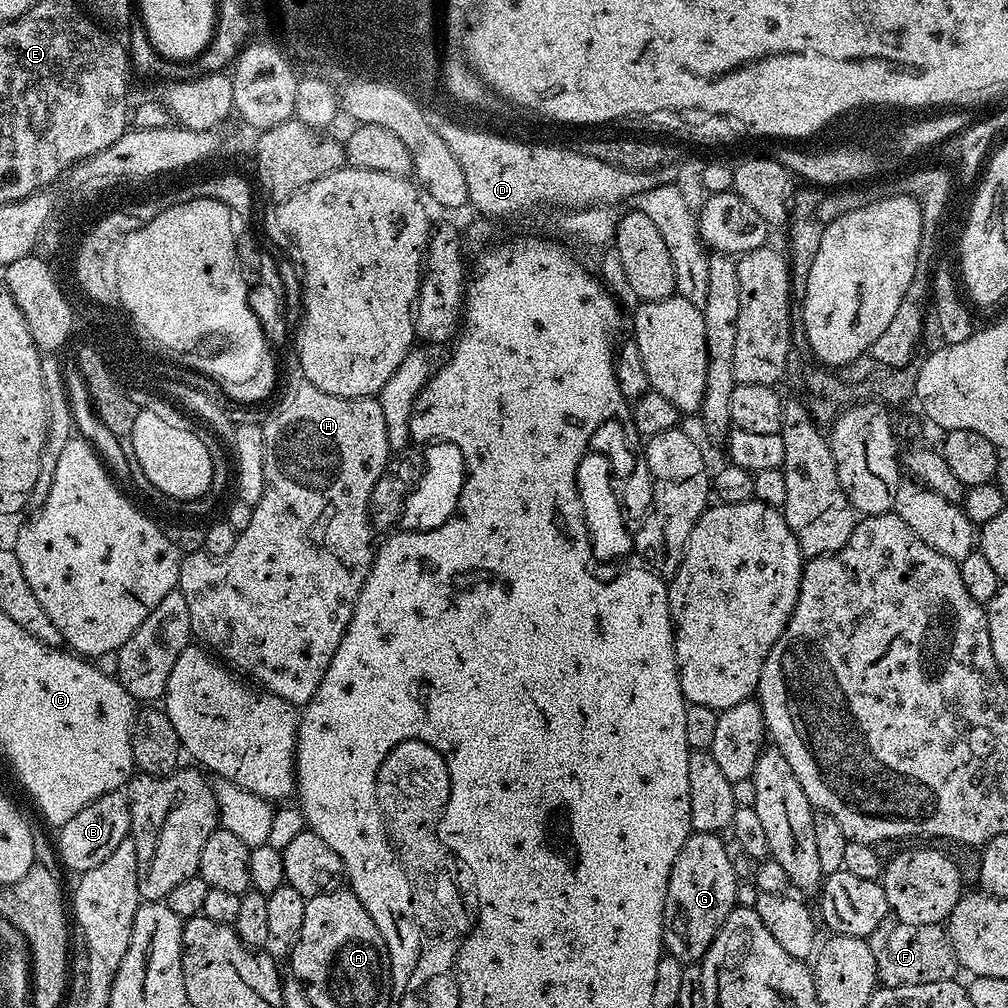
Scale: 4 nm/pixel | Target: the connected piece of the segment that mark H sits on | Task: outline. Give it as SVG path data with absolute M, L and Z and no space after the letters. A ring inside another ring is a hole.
M300 382L300 385L285 398L284 405L268 421L263 421L262 427L264 429L264 489L262 498L257 504L252 505L250 526L246 526L246 530L242 530L237 535L234 550L230 550L230 554L215 557L209 556L203 550L187 553L180 561L178 590L186 598L186 606L190 610L192 635L201 645L207 646L217 657L227 661L233 669L241 668L236 670L243 673L245 677L253 676L248 678L255 681L263 691L273 692L275 696L286 702L303 706L310 702L310 698L314 698L330 666L330 658L334 658L334 650L338 650L338 642L342 642L342 634L346 634L346 626L350 626L350 618L354 614L358 594L370 574L374 555L374 543L372 544L374 529L368 517L368 503L370 490L374 490L374 482L378 482L382 470L390 459L390 449L386 442L386 418L382 415L379 399L370 396L338 398L334 394L326 394L326 390L318 390L318 386Z

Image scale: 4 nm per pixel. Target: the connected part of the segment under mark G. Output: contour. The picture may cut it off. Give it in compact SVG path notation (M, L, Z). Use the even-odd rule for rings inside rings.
M693 832L674 858L664 906L664 947L667 955L681 962L703 960L722 922L737 907L738 876L724 838L714 832Z

